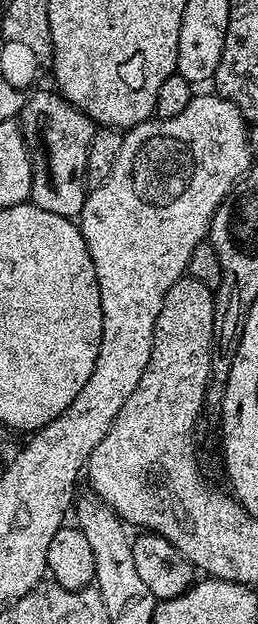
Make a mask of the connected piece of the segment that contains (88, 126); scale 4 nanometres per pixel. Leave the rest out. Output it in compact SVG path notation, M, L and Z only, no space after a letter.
M53 89L30 94L21 107L19 122L26 140L41 138L31 147L33 176L29 199L39 209L47 209L47 213L59 213L59 217L72 219L80 216L87 194L83 173L89 161L96 124Z

